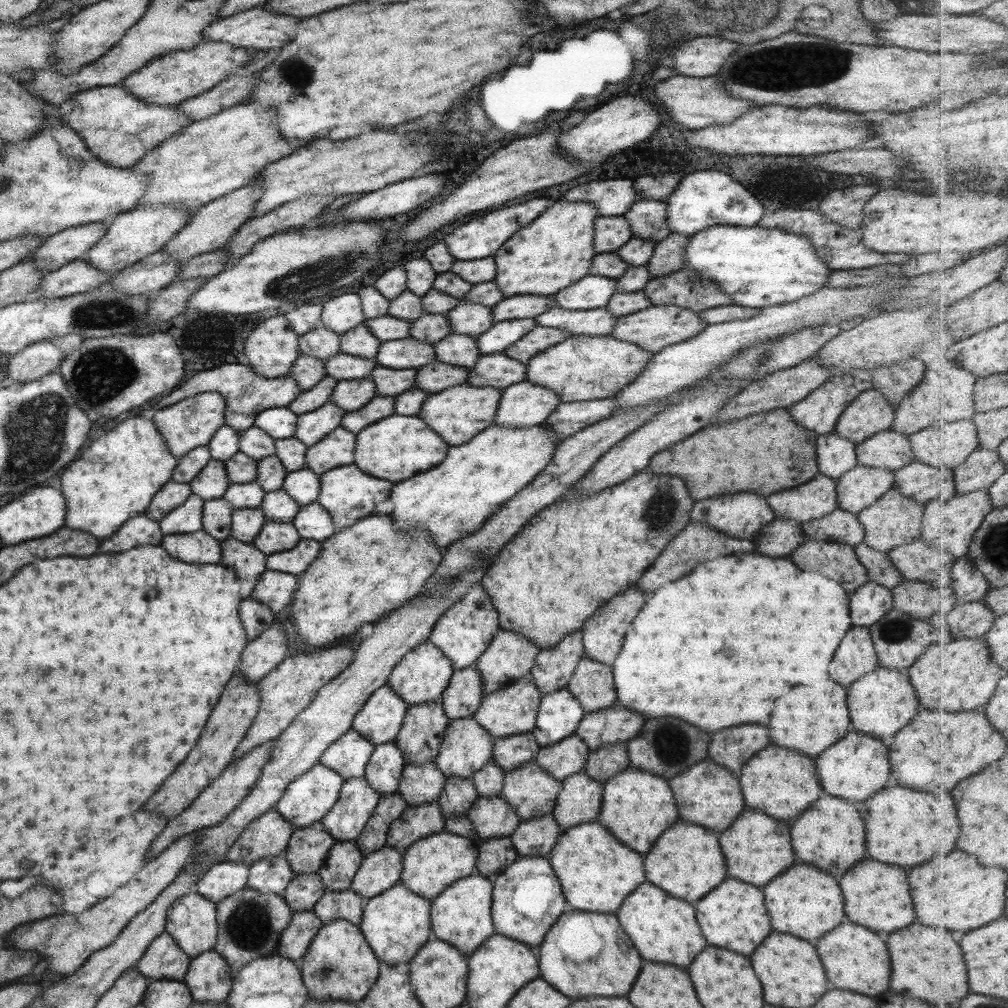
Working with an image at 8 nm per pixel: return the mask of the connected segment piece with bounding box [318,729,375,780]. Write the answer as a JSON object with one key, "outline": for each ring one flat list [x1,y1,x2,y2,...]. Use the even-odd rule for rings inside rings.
{"outline":[[353,729,332,742,319,756,319,764,335,771,343,780,363,776,368,758,375,746]]}

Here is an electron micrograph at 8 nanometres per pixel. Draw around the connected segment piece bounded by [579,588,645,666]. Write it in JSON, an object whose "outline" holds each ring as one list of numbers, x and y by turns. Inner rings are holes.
{"outline":[[629,588,621,596,611,598,605,606,601,606,591,618,587,618,587,624,583,622,579,633,581,633,581,644,583,647,583,656,597,661,603,665,611,666,617,653,620,651,624,632,629,628,631,622,636,618,645,598,639,588],[603,614,603,618,601,618]]}

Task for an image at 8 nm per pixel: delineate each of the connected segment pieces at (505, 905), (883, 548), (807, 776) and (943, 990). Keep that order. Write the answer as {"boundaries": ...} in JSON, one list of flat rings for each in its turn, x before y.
{"boundaries":[[[518,857,495,877,490,906,494,932,536,949,565,908,561,885,553,875,549,861,544,857]],[[889,489,867,509,860,510,856,514,863,529,863,544,870,549,886,554,892,548,910,543,913,539,919,539,923,505,924,503,918,503,903,496,897,489]],[[777,746,763,748,755,756,751,756,741,768,739,784,747,806,765,812,767,816,773,816,777,820,789,820,793,816,799,816,801,810,805,810,813,800,817,800,821,792,815,776,815,764,799,752]],[[915,920,907,928,889,934,887,950,891,958,889,988,893,992,907,998,919,998,929,1004,955,1004,969,994,967,964,959,942,953,940,953,932,933,930]]]}

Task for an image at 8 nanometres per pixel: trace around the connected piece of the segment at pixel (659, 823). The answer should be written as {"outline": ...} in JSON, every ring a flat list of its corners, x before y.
{"outline":[[629,767,615,776,608,778,602,785,600,812,597,822,605,827,623,846,631,850,639,850,645,854,657,836,675,824,677,810,673,802,673,794,667,782,643,769]]}

